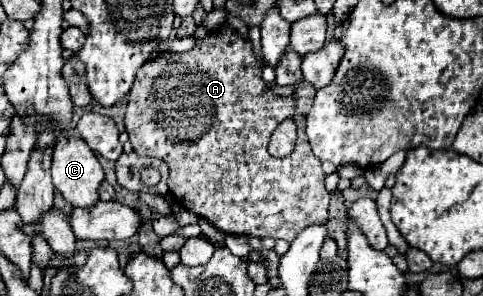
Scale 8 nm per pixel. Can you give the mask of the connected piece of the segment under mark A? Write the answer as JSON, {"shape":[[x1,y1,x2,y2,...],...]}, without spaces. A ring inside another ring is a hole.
{"shape":[[231,25,199,39,187,53,165,51,139,69,129,91,125,129,137,155,159,157,167,163,169,191,181,207,205,217,223,233,273,237,291,243,307,225,325,225,329,193,323,185,321,161,311,153,305,135,305,117,295,113,293,97,273,95,261,77,263,67,265,61,253,55,251,41,237,35],[287,117,293,117,297,125,295,149,285,157,271,157,267,153,269,137]]}

